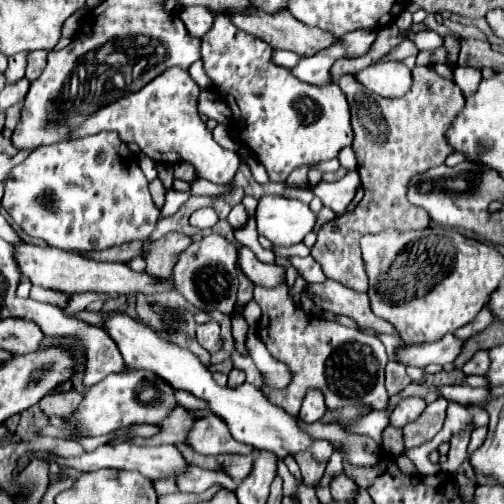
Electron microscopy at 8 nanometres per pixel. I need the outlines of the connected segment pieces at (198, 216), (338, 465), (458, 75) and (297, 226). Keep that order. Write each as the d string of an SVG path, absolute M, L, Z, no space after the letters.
M198 209L189 218L192 226L199 229L211 227L217 223L217 215L213 209Z
M335 450L334 456L330 456L330 462L326 466L326 474L322 478L322 484L328 486L328 480L338 475L343 470L343 459L341 454Z
M458 66L454 70L454 82L460 86L464 96L470 96L476 90L476 84L480 84L482 74L478 68L470 68L470 66Z
M264 196L256 208L258 234L266 236L274 246L294 246L312 232L316 214L300 200L282 196Z

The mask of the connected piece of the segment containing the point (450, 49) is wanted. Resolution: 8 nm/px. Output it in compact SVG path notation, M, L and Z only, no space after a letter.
M442 36L444 40L444 48L448 52L448 66L450 68L456 68L456 60L458 60L458 52L460 52L460 40L454 38L454 36Z

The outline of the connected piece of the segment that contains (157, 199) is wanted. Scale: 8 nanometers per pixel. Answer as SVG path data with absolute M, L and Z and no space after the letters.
M158 178L154 182L150 182L150 194L152 194L152 200L156 206L164 204L164 192L166 192L166 188L162 186L162 182Z

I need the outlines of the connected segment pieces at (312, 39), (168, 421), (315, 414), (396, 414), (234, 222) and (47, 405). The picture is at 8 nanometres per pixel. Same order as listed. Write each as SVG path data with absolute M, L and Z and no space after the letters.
M254 10L250 14L232 14L228 16L236 28L240 28L242 32L246 34L252 34L264 42L268 42L272 48L280 48L280 50L292 50L300 56L314 56L326 48L330 48L332 44L338 42L336 36L320 30L320 28L312 28L312 26L306 26L306 24L300 24L296 18L292 18L288 12L276 12L276 14L266 14L266 12L260 12L260 10Z
M178 406L176 410L170 412L168 418L164 418L158 424L158 432L154 436L148 438L132 438L130 442L134 444L150 444L150 446L160 446L160 444L178 444L180 440L184 440L184 432L189 432L196 418L190 414L182 406Z
M310 390L302 402L302 410L300 410L300 418L308 424L320 420L326 412L326 406L324 406L324 396L320 394L320 390Z
M418 396L402 398L390 414L390 424L396 428L404 428L406 424L414 422L424 412L424 408L426 408L424 398L418 398Z
M236 204L234 208L232 208L232 212L228 214L228 224L234 228L234 230L238 230L238 228L242 228L246 222L248 222L248 214L246 214L246 208L242 206L242 204Z
M54 392L44 396L44 400L40 400L40 410L46 416L68 416L68 412L74 412L80 404L82 396L78 392Z

